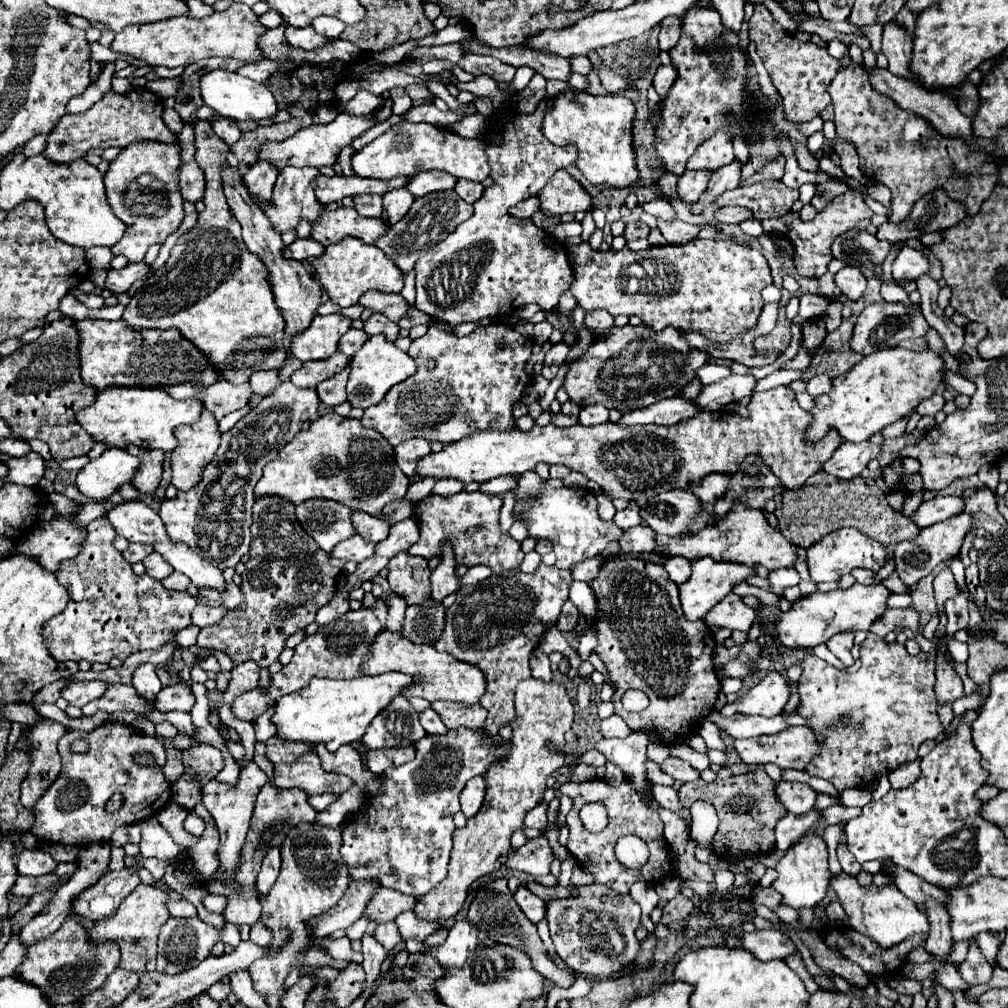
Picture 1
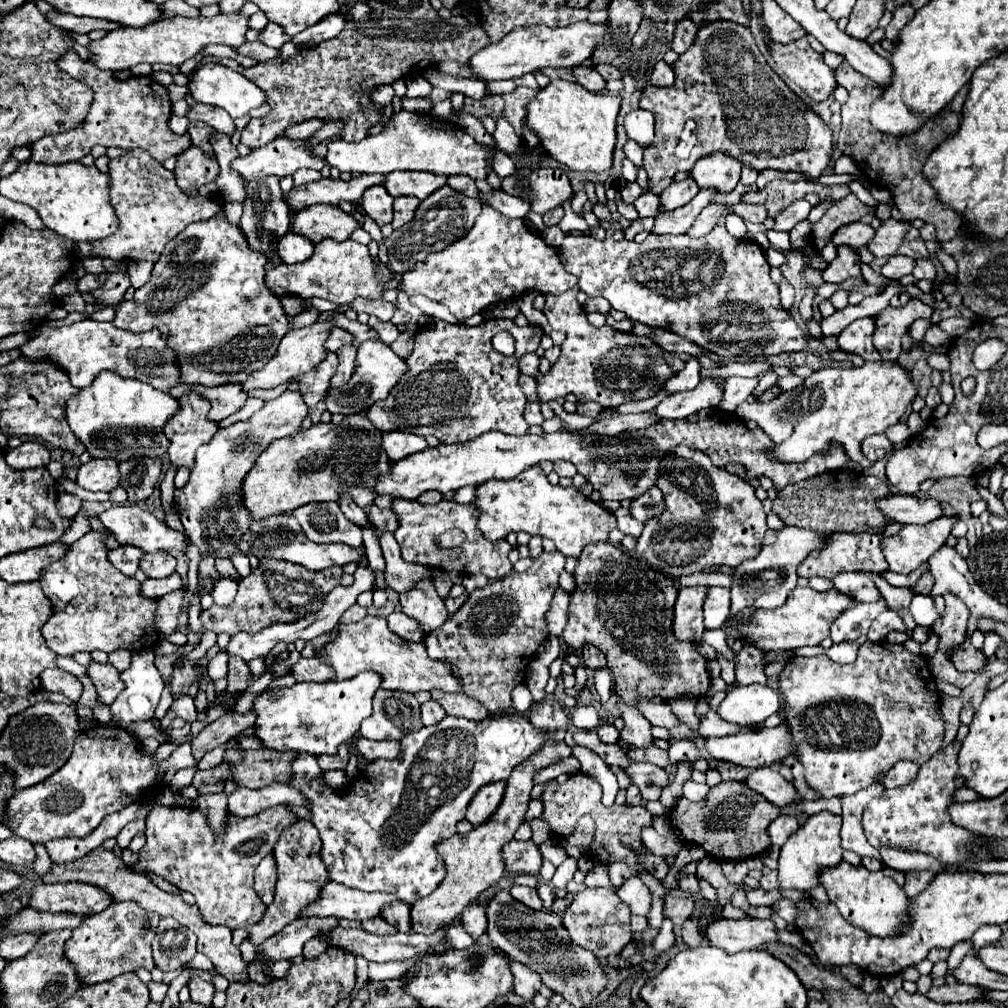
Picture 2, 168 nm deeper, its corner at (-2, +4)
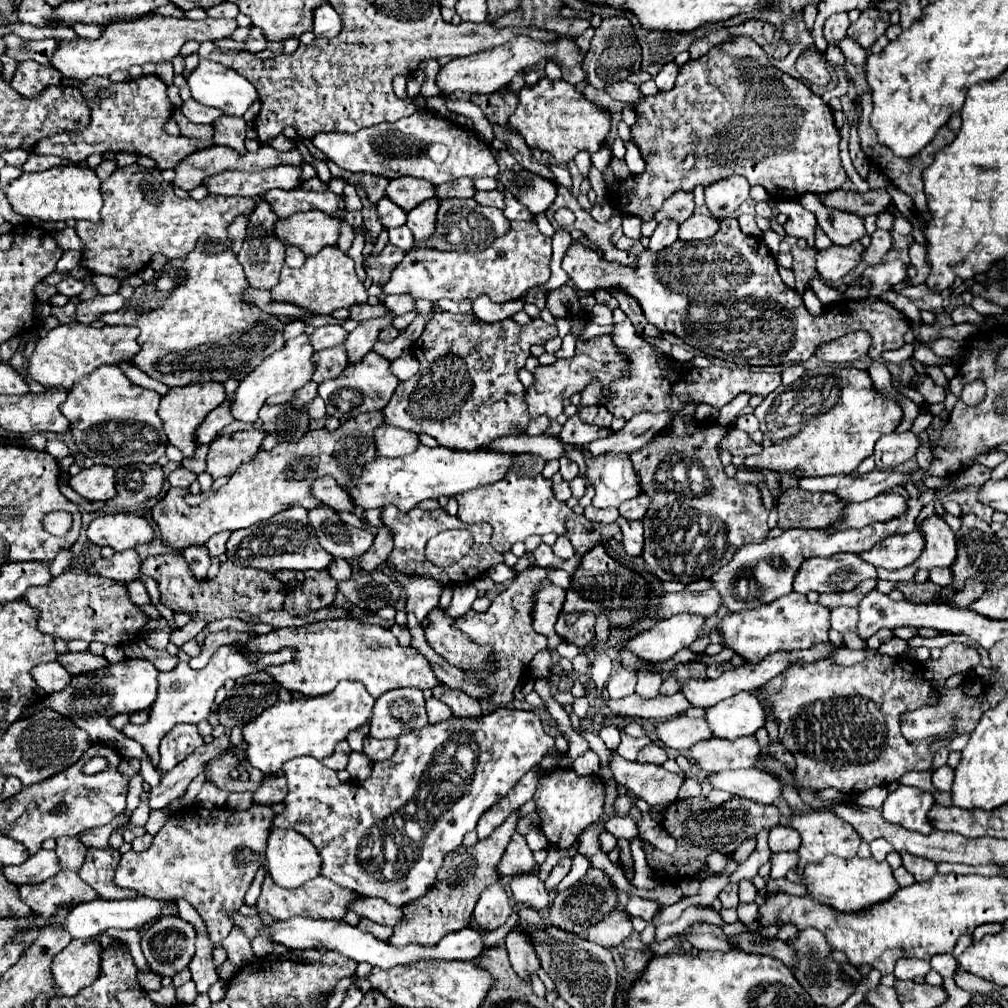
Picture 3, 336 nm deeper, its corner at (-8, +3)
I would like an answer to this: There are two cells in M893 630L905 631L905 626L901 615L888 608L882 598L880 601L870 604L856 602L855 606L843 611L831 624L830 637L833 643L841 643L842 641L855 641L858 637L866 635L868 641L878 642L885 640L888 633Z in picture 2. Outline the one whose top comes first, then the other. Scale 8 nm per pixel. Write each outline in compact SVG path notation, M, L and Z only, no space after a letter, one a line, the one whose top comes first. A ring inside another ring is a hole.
M884 598L870 604L856 602L855 606L843 611L831 624L831 640L833 643L841 643L842 641L855 641L862 635L867 636L875 618L886 608Z
M890 608L882 611L878 617L875 618L873 624L869 628L867 634L868 641L878 642L885 640L888 633L893 630L905 631L901 615Z

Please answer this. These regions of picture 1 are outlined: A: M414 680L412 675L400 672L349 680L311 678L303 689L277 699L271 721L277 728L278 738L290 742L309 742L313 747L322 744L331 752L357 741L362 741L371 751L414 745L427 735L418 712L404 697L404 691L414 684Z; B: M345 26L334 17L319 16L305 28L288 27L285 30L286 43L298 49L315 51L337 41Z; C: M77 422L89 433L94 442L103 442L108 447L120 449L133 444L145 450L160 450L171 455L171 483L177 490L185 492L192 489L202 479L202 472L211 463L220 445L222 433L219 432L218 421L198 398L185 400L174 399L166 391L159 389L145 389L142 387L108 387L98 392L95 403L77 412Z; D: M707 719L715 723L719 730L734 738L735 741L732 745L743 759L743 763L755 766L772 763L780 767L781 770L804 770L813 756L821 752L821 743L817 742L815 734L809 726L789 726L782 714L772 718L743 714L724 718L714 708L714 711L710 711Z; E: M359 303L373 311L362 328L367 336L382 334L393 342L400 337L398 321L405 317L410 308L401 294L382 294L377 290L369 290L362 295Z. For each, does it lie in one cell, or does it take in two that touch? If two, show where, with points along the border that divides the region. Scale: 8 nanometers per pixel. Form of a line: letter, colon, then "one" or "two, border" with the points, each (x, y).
A: two, border (403, 696), (398, 695), (369, 724), (368, 730), (361, 738), (362, 740)
B: two, border (312, 25), (318, 33), (336, 39)
C: two, border (203, 408), (194, 422), (181, 423), (175, 428), (173, 432), (177, 443), (172, 452)
D: two, border (790, 726), (772, 734), (734, 739)
E: two, border (373, 312), (384, 314), (397, 322)

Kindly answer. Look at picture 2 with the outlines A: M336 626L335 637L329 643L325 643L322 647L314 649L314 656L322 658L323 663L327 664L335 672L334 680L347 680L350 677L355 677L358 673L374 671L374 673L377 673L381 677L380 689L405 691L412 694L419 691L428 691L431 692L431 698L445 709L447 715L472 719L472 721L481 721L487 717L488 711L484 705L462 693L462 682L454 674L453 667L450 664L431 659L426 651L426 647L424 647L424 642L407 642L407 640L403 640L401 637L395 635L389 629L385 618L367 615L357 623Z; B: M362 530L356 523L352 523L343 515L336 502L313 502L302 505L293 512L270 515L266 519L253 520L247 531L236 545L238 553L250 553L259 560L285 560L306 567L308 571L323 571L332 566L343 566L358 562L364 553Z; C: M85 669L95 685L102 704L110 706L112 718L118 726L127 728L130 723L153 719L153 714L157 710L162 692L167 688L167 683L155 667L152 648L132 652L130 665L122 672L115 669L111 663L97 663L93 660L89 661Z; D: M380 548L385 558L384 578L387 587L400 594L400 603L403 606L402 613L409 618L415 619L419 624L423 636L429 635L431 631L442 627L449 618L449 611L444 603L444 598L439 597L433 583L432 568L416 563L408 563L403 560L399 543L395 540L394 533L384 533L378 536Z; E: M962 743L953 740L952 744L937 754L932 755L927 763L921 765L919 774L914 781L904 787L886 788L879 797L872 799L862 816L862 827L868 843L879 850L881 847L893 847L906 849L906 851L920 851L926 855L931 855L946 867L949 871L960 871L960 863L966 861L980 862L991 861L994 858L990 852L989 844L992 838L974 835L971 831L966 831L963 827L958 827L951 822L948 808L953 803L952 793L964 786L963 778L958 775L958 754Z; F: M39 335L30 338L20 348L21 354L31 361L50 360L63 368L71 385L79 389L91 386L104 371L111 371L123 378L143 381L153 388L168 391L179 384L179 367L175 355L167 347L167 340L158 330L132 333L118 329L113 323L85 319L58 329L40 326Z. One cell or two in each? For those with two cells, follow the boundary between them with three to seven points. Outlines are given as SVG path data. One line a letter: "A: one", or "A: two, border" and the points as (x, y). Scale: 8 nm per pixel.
A: two, border (430, 691), (437, 688), (447, 692), (461, 692)
B: two, border (292, 512), (303, 533), (311, 541), (318, 543), (344, 543), (353, 548), (362, 547)
C: two, border (120, 672), (122, 689), (110, 705)
D: two, border (432, 580), (424, 578), (409, 590), (403, 591), (400, 594)
E: one
F: one

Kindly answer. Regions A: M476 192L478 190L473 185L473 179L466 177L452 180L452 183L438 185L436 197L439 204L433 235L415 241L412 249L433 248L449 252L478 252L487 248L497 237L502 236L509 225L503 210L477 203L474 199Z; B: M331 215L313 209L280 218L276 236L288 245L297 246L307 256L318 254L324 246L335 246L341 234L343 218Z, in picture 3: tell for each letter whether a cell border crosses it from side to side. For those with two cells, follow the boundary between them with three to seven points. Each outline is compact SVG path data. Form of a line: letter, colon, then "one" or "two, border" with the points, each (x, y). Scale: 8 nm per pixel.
A: two, border (473, 198), (445, 196), (439, 201)
B: one

